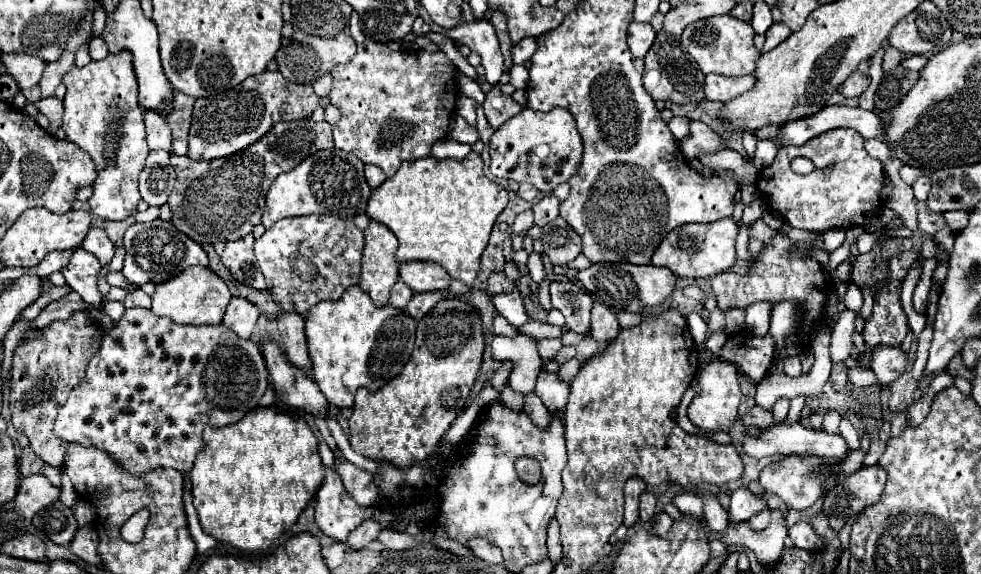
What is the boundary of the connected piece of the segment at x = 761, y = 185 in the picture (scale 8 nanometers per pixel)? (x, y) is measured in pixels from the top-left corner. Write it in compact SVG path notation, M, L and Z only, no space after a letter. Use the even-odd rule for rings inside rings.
M839 128L839 130L829 130L821 136L817 136L815 140L809 140L809 144L803 144L803 146L785 146L777 152L775 160L771 166L763 168L759 172L759 178L757 178L757 188L759 188L759 194L763 196L763 200L767 202L769 210L777 216L781 216L785 222L789 222L793 228L801 228L801 230L809 230L809 232L815 232L815 234L823 234L827 230L847 230L851 226L865 226L883 206L883 198L881 198L881 190L885 186L885 174L883 174L883 164L875 158L871 158L867 154L867 150L863 148L863 138L859 132L855 130L845 130L845 128ZM797 156L805 156L809 160L813 160L815 164L815 172L813 174L795 174L791 168L789 168L789 162ZM835 162L835 170L831 174L823 174L823 168L827 164Z

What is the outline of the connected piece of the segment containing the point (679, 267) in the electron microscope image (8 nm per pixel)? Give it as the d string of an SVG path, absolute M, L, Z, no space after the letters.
M731 218L715 220L711 224L703 224L703 226L695 226L695 228L691 228L689 224L683 224L681 228L673 230L665 236L665 240L655 250L651 264L667 266L679 278L709 278L709 276L715 276L719 272L729 270L735 264L737 232L739 232L739 228Z

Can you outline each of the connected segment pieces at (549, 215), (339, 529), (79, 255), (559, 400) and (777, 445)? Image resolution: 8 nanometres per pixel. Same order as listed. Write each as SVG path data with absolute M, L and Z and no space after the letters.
M547 194L545 198L541 198L539 202L533 204L534 224L539 227L549 224L551 220L555 220L559 216L559 200L553 194Z
M327 468L315 504L315 522L319 524L319 528L327 536L345 542L347 534L371 516L373 516L373 508L361 508L349 496L349 492L345 492L345 486L341 484L341 476L335 470Z
M77 248L67 264L67 268L63 268L63 276L67 280L67 284L91 306L99 306L99 302L103 300L99 290L97 290L97 276L99 276L99 260L85 252L83 248Z
M541 372L539 378L537 378L535 394L543 400L543 404L547 406L549 412L559 412L559 416L563 416L563 410L565 410L565 404L567 404L569 386L565 382L561 382L557 378L557 374Z
M801 422L797 424L775 424L767 430L763 430L759 436L749 436L745 434L745 442L743 442L743 450L753 456L753 458L763 458L763 456L771 456L771 454L785 454L785 456L819 456L819 458L837 458L837 460L845 460L851 452L849 444L845 442L845 438L839 432L825 432L825 430L811 430L805 428Z

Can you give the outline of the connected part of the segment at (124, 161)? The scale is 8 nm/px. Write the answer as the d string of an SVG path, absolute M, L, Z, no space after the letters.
M119 52L117 56L109 54L103 60L89 62L87 66L73 66L65 76L63 84L67 86L67 96L63 100L65 116L63 130L71 142L83 148L97 168L97 180L93 182L93 196L87 200L93 214L105 220L125 220L127 216L137 212L137 204L141 200L137 190L137 178L143 170L143 164L149 154L149 146L145 140L145 124L143 124L143 108L137 104L137 78L133 76L133 56L129 52Z

